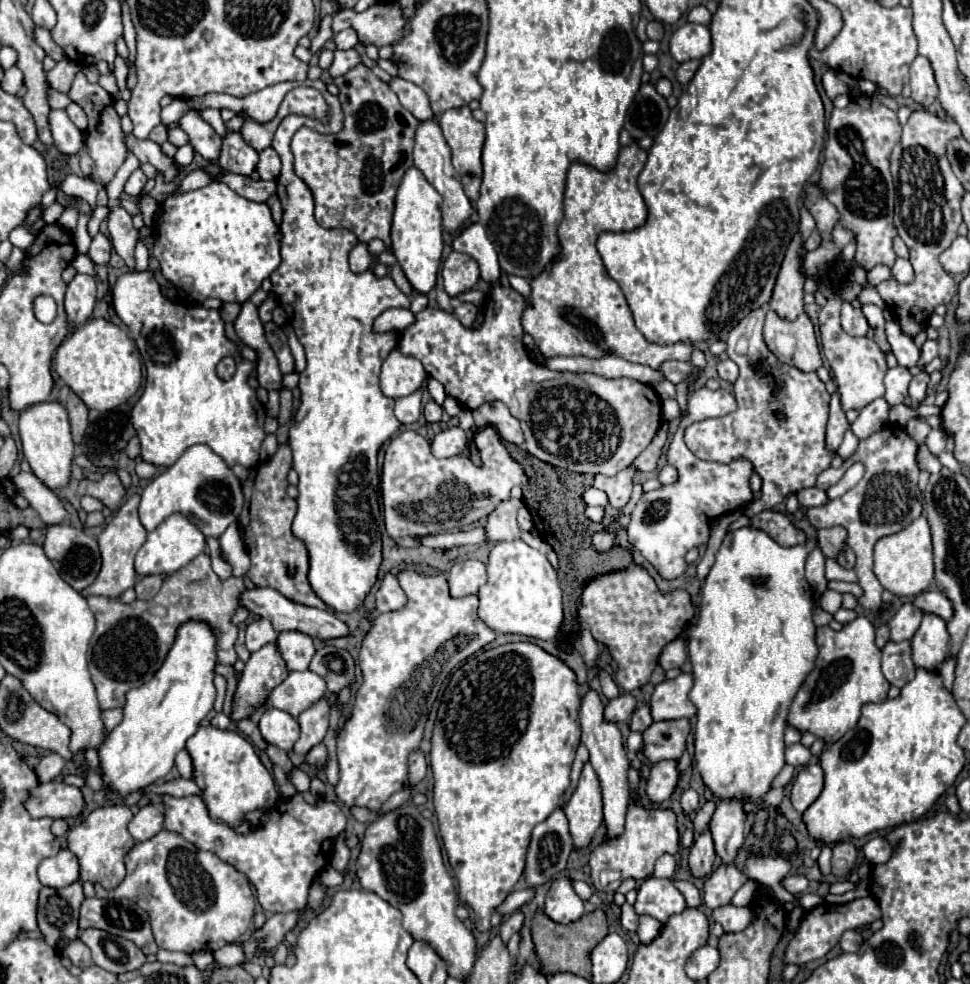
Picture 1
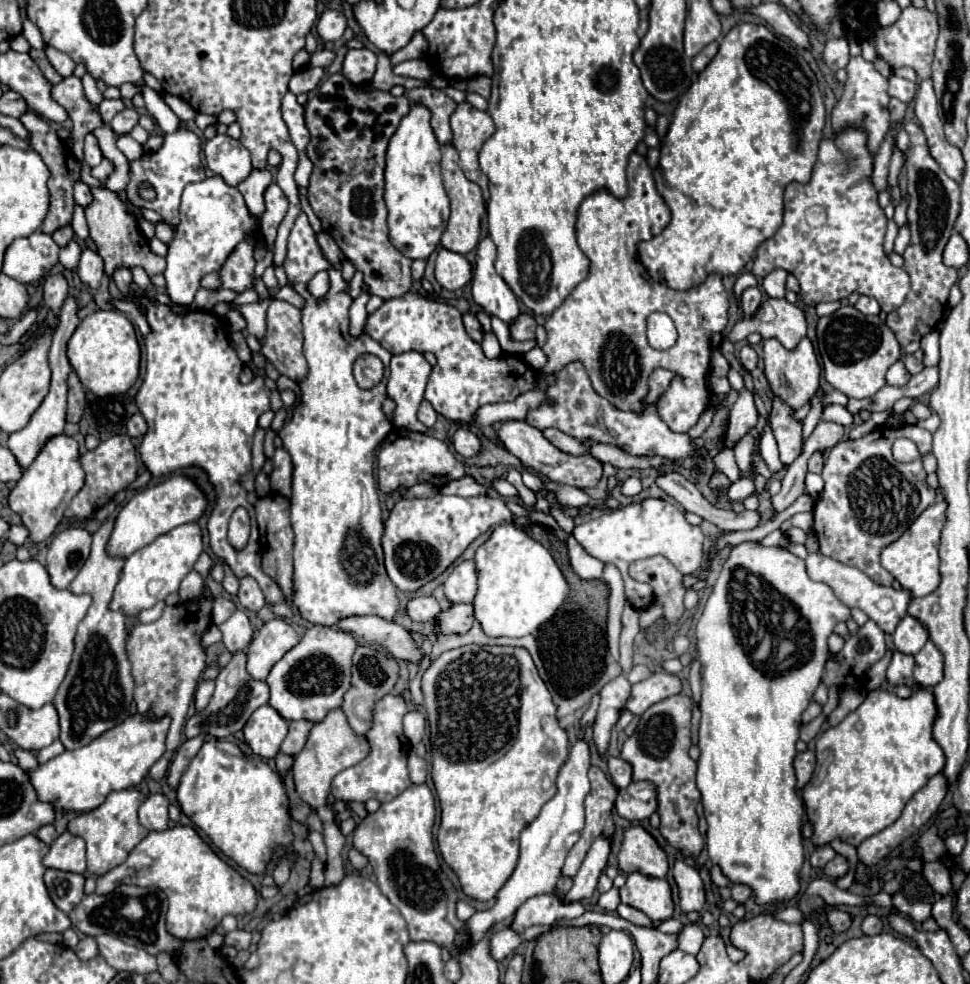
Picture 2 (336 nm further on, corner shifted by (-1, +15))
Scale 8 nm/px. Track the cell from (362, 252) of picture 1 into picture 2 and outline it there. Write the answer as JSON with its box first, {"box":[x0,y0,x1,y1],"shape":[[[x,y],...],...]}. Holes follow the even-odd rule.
{"box":[349,291,371,335],"shape":[[[361,291],[361,295],[351,305],[351,311],[349,311],[349,317],[351,317],[351,335],[353,333],[361,335],[361,331],[363,331],[363,325],[365,325],[365,319],[367,319],[365,305],[367,305],[369,297],[371,297],[369,291]]]}

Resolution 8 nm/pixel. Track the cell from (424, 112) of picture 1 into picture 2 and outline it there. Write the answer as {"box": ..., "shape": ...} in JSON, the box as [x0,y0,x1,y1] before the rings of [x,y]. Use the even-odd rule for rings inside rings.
{"box":[405,87,457,143],"shape":[[[415,87],[405,91],[407,99],[411,103],[425,105],[431,111],[431,127],[435,131],[435,137],[439,143],[451,143],[451,127],[449,127],[449,117],[457,103],[443,95],[441,91],[433,87]]]}

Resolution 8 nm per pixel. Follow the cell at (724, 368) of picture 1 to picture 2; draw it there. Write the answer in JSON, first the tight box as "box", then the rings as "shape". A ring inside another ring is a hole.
{"box":[739,345,757,371],"shape":[[[749,345],[739,351],[739,359],[741,359],[741,365],[743,365],[747,371],[755,369],[755,365],[757,365],[757,353],[755,353]]]}

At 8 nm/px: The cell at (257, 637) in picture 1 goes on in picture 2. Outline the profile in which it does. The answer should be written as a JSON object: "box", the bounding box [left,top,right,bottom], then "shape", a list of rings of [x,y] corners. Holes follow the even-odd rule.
{"box":[219,609,253,653],"shape":[[[237,609],[223,625],[219,625],[219,629],[223,633],[223,643],[229,653],[247,649],[247,645],[253,637],[253,625],[251,625],[247,613],[241,609]]]}

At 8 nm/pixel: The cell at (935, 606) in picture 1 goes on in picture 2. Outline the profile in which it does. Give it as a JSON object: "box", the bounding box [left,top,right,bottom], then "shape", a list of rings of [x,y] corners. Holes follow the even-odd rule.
{"box":[805,553,913,633],"shape":[[[811,553],[805,559],[807,565],[807,573],[813,581],[825,583],[833,589],[835,597],[845,603],[847,607],[859,607],[861,611],[865,611],[865,615],[875,621],[885,633],[893,633],[899,619],[907,615],[907,607],[909,601],[913,599],[913,595],[907,589],[893,589],[893,587],[885,587],[885,585],[877,585],[871,577],[867,577],[865,573],[861,573],[857,567],[849,567],[843,565],[831,557],[825,557],[821,553]]]}

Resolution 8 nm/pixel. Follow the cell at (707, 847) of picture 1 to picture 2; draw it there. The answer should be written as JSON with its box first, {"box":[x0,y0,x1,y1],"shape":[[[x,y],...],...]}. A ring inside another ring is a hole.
{"box":[672,861,705,913],"shape":[[[675,861],[672,873],[675,875],[677,885],[679,885],[681,909],[685,913],[701,911],[701,907],[705,905],[705,885],[699,877],[699,871],[683,861]]]}

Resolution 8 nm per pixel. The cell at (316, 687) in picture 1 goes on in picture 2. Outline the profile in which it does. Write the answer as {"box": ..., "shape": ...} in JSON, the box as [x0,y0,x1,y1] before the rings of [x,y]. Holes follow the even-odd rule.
{"box":[265,625,355,721],"shape":[[[313,625],[303,639],[277,661],[265,679],[271,687],[269,705],[281,713],[283,719],[309,719],[321,721],[329,709],[341,707],[343,695],[351,681],[351,657],[355,653],[355,639],[351,633]]]}

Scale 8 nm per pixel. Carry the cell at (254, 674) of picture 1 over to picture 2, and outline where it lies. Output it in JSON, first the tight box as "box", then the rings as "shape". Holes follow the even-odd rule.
{"box":[183,651,269,739],"shape":[[[237,651],[231,655],[231,661],[221,669],[215,683],[217,683],[217,687],[215,687],[213,699],[207,705],[207,709],[201,715],[193,715],[187,719],[185,729],[183,729],[185,737],[195,737],[199,733],[207,733],[217,739],[231,737],[233,733],[239,733],[245,727],[247,719],[251,717],[251,713],[257,707],[269,703],[269,685],[265,681],[253,679],[247,673],[247,655],[243,651]]]}

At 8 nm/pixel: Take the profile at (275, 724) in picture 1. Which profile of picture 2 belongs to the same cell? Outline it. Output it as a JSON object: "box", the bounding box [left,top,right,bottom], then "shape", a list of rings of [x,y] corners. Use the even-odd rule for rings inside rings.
{"box":[243,707,287,757],"shape":[[[259,707],[243,727],[245,741],[261,757],[275,757],[287,737],[287,721],[271,707]]]}

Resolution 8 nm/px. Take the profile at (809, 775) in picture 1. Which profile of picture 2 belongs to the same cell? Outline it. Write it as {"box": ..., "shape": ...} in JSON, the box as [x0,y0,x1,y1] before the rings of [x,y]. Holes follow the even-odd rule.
{"box":[795,749,815,789],"shape":[[[809,749],[805,753],[797,753],[795,757],[795,775],[797,775],[797,789],[803,789],[815,769],[815,753]]]}

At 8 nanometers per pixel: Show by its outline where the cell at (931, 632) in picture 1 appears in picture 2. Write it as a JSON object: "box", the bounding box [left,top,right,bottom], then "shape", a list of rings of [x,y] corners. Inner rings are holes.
{"box":[915,639,943,687],"shape":[[[929,639],[925,647],[915,655],[915,681],[923,687],[935,687],[943,679],[941,651]]]}

